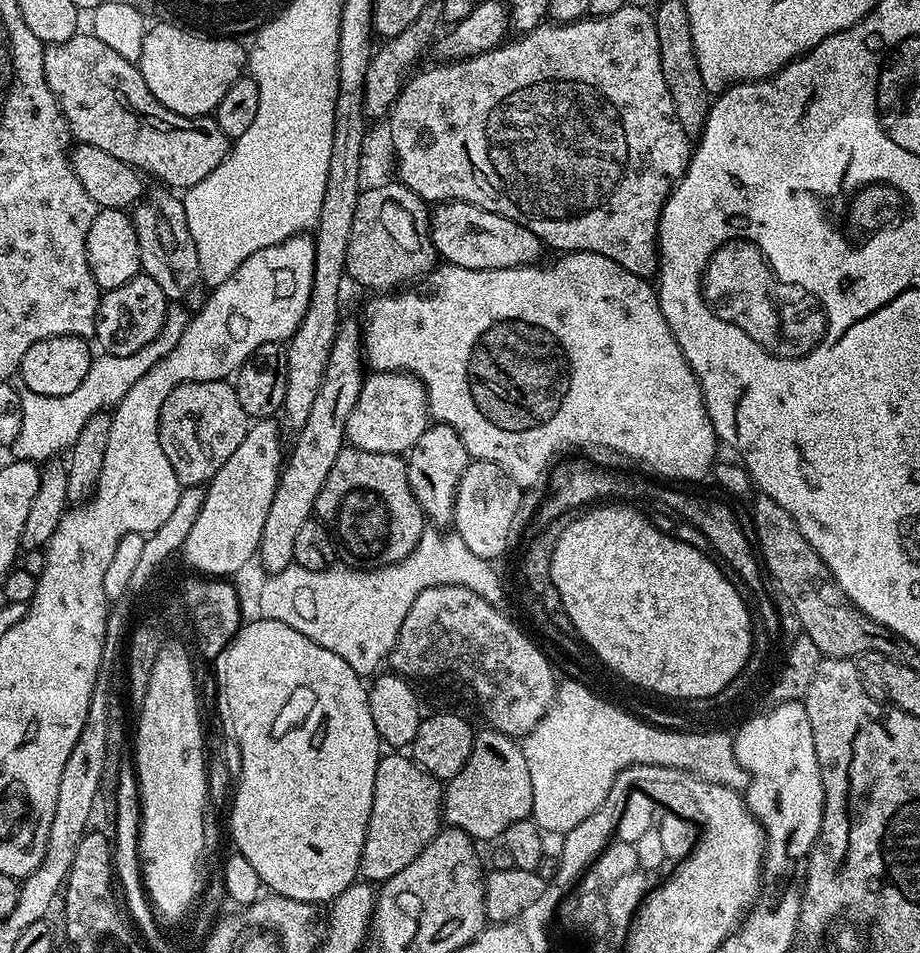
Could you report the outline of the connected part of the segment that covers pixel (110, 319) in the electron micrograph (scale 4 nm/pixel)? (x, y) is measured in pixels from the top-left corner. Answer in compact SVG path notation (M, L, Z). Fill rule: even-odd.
M146 275L135 276L117 288L107 289L101 295L100 305L96 311L96 330L94 340L101 344L103 351L110 356L134 354L134 350L142 350L148 342L154 342L164 323L168 320L170 302L166 294L158 287L154 278Z

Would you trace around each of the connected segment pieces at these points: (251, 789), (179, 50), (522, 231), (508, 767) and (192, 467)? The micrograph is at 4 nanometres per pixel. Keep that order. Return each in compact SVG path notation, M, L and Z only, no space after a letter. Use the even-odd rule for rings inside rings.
M263 618L255 619L256 620L250 622L248 620L247 623L240 627L237 630L236 636L225 646L220 656L214 660L214 682L216 678L216 684L220 687L216 692L216 700L220 703L221 714L228 716L229 722L232 723L233 734L231 735L234 737L238 750L241 751L241 770L236 780L238 781L236 784L236 797L232 800L232 817L229 818L228 824L232 827L232 840L236 843L236 845L234 845L235 851L240 852L242 858L246 858L246 862L250 862L250 866L254 866L254 871L258 873L261 885L263 885L269 893L283 896L285 900L297 900L298 902L306 902L307 904L320 906L323 905L323 900L325 900L325 902L331 902L342 894L342 890L346 890L350 885L357 883L360 859L362 858L362 846L364 845L364 839L368 833L368 823L370 822L372 803L374 802L374 774L378 770L378 762L382 755L382 741L378 730L374 726L374 718L370 718L370 702L368 701L368 688L366 687L365 681L346 661L342 658L338 658L338 654L333 654L332 651L318 646L318 642L310 642L310 638L306 638L306 634L298 634L298 630L294 630L282 622L274 622L273 620Z
M151 25L144 33L142 50L138 53L138 67L150 94L166 106L166 110L174 110L174 114L183 116L207 116L215 113L218 102L222 102L226 90L234 86L238 77L246 72L246 48L243 43L232 38L207 38L199 40L192 32L181 30L175 32L167 27L157 28Z
M465 200L440 202L431 209L432 241L436 255L441 261L462 266L470 270L487 268L521 268L527 264L537 263L546 252L546 246L526 226L482 210Z
M487 726L481 729L473 735L472 753L466 766L442 788L443 819L477 842L503 837L506 826L529 819L534 806L530 766L526 766L521 741Z
M228 380L186 382L178 385L162 406L160 441L181 485L204 486L242 446L249 427L250 417L242 410L236 389Z

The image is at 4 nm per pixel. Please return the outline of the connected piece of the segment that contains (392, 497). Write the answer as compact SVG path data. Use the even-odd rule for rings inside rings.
M346 446L334 458L334 466L330 466L330 474L326 474L326 482L322 482L322 490L318 490L315 519L334 533L335 539L353 556L360 566L384 568L387 564L396 564L405 560L420 544L426 527L424 511L416 501L408 481L408 466L403 455L374 454L370 450L358 450Z

